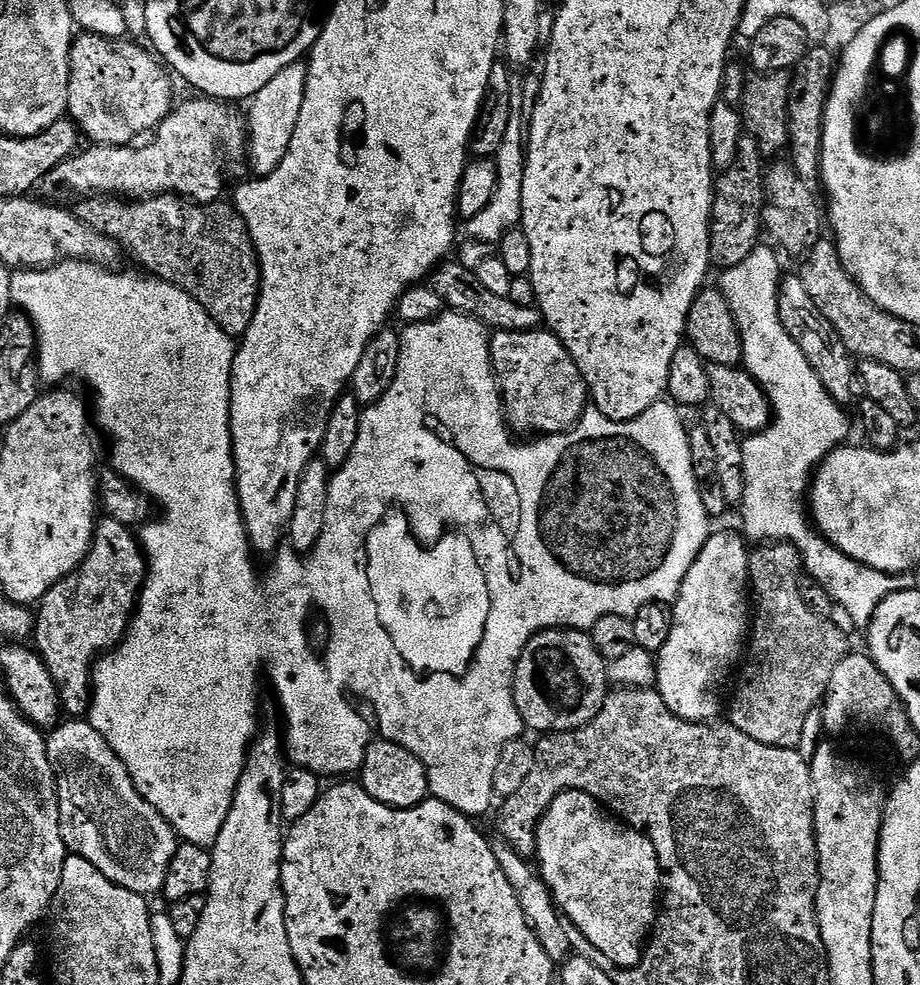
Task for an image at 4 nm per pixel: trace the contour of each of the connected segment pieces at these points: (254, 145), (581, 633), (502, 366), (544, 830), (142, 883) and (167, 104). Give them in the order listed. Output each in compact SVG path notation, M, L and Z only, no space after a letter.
M297 62L286 66L262 90L251 97L246 112L246 160L257 177L268 176L286 158L286 150L290 146L290 138L294 138L294 126L298 126L298 114L302 110L302 102L306 94L306 78L308 65Z
M554 628L537 632L522 654L516 660L516 672L512 676L512 697L516 709L524 719L525 729L536 731L536 734L550 732L572 732L589 724L598 715L610 691L608 677L609 665L595 648L591 635L584 630L565 630Z
M496 330L488 342L492 370L500 390L502 415L507 427L513 433L521 432L524 438L569 432L584 417L590 404L588 384L572 361L572 355L565 350L555 332L540 331Z
M569 790L552 799L537 824L534 856L540 859L538 872L567 923L576 927L610 963L617 964L617 969L637 968L658 915L656 895L662 892L660 859L648 837L613 818L590 794Z
M72 718L67 722L69 724L61 723L51 733L53 736L49 738L46 749L48 765L52 767L52 775L56 782L56 797L60 803L60 833L64 835L64 843L69 853L86 858L86 862L98 866L98 870L102 870L102 874L106 874L110 882L131 892L137 892L139 896L152 898L155 892L157 895L164 887L168 867L178 847L178 837L172 831L172 827L161 819L155 821L155 832L144 821L143 814L136 809L137 801L127 800L108 781L108 776L100 764L115 765L116 755L112 753L112 747L92 729L87 719Z
M80 34L75 37L74 43L72 45L72 53L68 55L68 110L67 115L70 117L73 124L76 125L77 129L81 133L84 132L89 136L91 143L96 146L107 146L109 148L122 148L128 145L131 145L133 142L139 141L141 138L147 137L149 134L156 131L156 127L160 125L162 121L164 121L167 116L172 112L174 107L174 99L172 100L172 96L174 96L174 86L164 86L162 84L162 88L158 88L158 84L156 84L156 92L146 92L146 94L140 94L140 92L132 92L132 90L138 90L138 86L136 88L128 88L128 84L126 84L126 54L128 52L134 52L134 50L110 50L110 39L106 37L100 37L96 35L89 34Z

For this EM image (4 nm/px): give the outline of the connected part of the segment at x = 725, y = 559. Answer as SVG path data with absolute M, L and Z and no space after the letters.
M720 532L709 535L707 542L702 546L702 550L698 554L698 558L690 566L690 570L686 574L686 578L680 587L680 593L677 594L672 608L672 629L669 637L666 638L665 645L662 646L658 653L656 660L656 682L655 687L658 689L661 698L666 702L666 706L672 711L675 716L683 720L693 720L696 724L703 724L705 722L712 722L717 719L716 716L720 712L720 683L728 676L728 671L732 668L732 663L736 659L739 661L742 656L742 649L746 644L746 633L750 628L750 604L744 601L744 592L746 596L746 589L749 587L750 581L748 579L748 558L750 555L749 549L746 547L746 540L743 535L737 534L735 536L732 532Z

